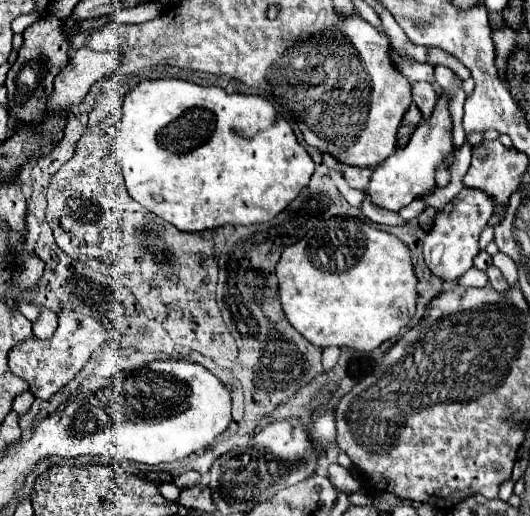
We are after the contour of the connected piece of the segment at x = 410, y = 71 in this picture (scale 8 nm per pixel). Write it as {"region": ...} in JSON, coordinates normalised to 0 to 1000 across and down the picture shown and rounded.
{"region":[[[755,109],[747,132],[758,140],[758,147],[766,147],[770,155],[804,155],[804,159],[819,159],[819,147],[815,147],[815,128],[811,124],[796,124],[781,112],[766,112],[766,109]]]}

